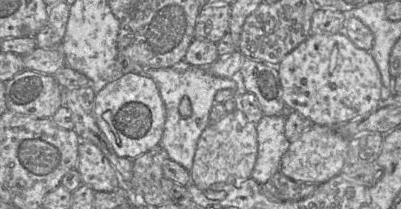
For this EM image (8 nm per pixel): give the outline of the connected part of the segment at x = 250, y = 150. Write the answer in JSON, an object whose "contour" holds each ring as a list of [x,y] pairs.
{"contour":[[[236,109],[225,117],[209,125],[201,133],[190,179],[200,189],[228,182],[243,181],[251,177],[258,154],[256,124],[248,120],[245,114]]]}

